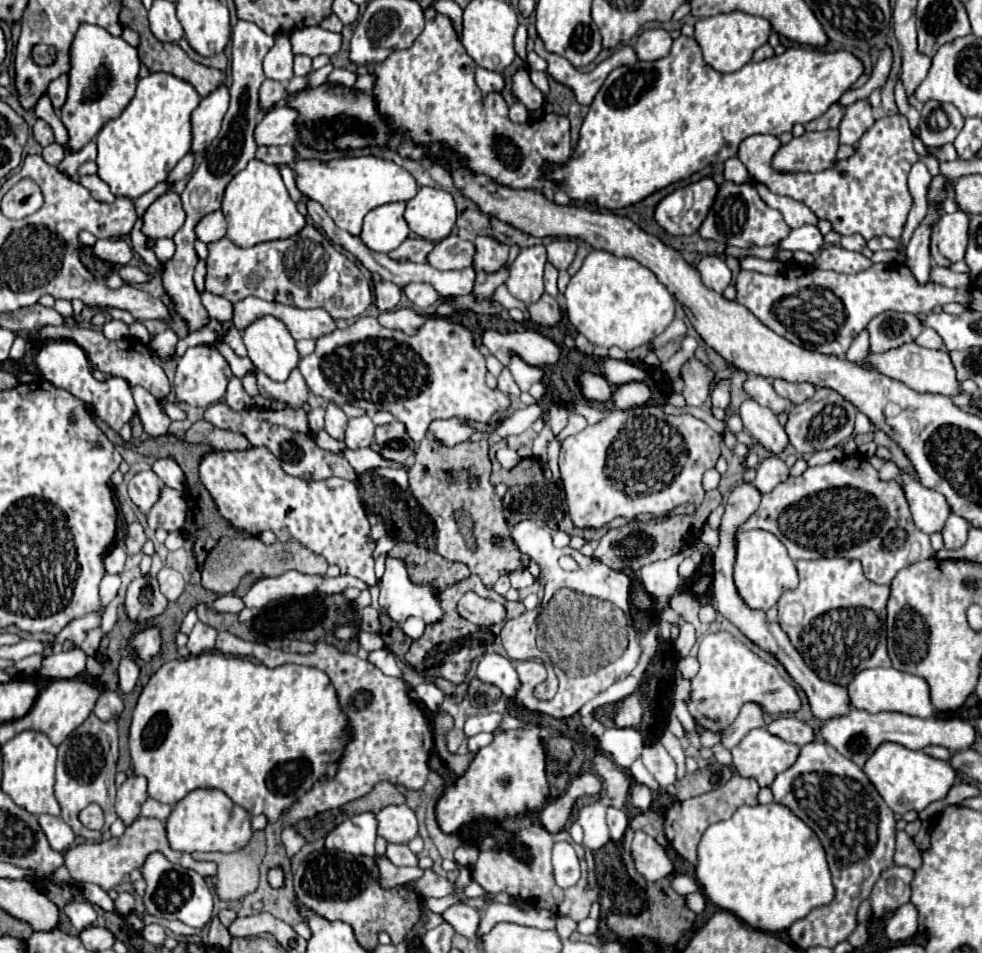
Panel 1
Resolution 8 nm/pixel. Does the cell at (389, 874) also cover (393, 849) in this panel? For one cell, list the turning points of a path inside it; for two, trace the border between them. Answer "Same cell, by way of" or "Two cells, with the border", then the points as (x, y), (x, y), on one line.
Two cells, with the border (385, 855), (385, 857), (388, 860), (390, 860), (390, 862), (393, 862), (396, 866), (418, 867)

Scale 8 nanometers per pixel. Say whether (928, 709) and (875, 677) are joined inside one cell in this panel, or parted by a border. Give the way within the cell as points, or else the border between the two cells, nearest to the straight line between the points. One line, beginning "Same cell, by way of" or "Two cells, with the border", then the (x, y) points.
Same cell, by way of (926, 709)

